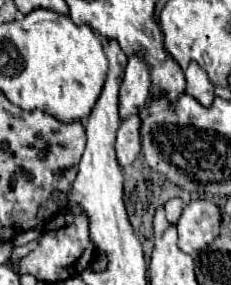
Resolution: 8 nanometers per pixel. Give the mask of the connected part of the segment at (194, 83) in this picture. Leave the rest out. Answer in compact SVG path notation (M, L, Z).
M191 62L189 68L185 70L185 82L187 82L187 94L191 94L195 100L199 100L203 106L211 106L215 94L213 94L213 84L207 78L207 72L199 68L197 62Z

